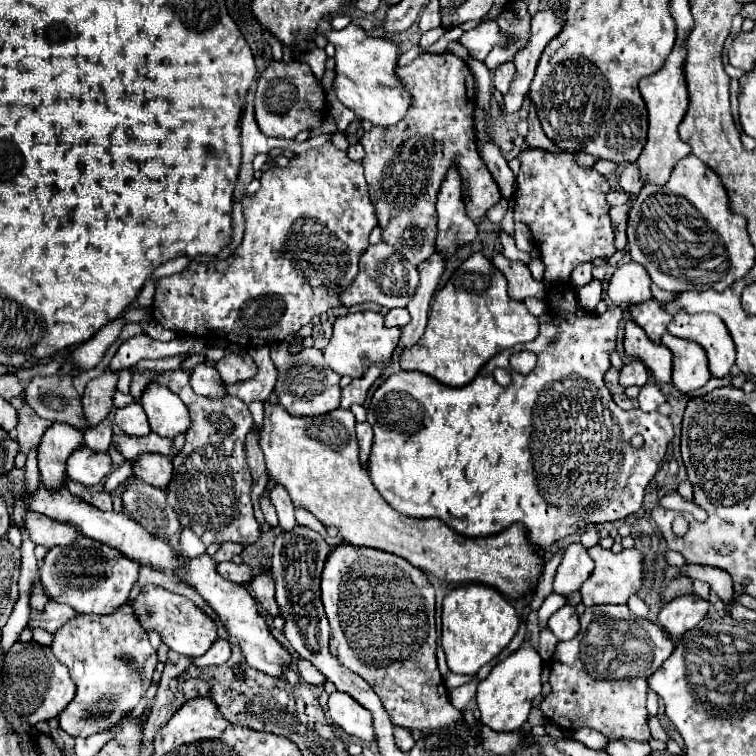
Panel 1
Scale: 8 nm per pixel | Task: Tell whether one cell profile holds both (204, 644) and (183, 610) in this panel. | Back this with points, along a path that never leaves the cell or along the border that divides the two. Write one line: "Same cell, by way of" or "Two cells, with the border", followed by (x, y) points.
Same cell, by way of (193, 623)

